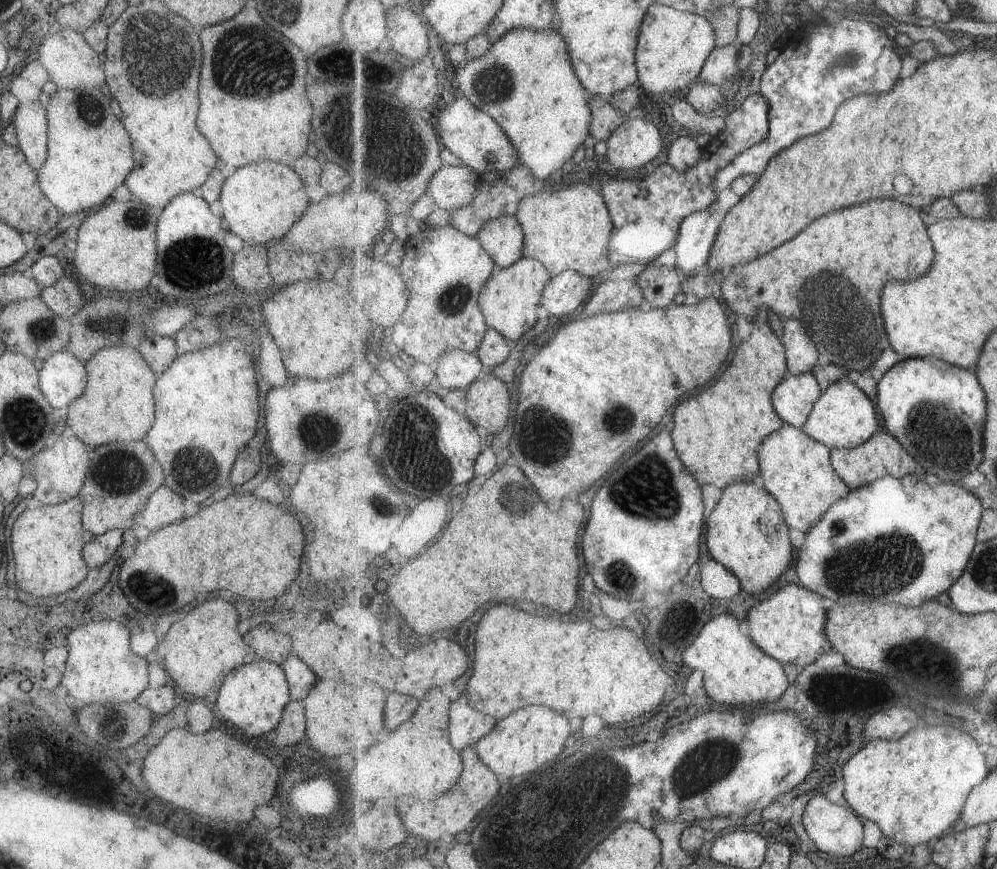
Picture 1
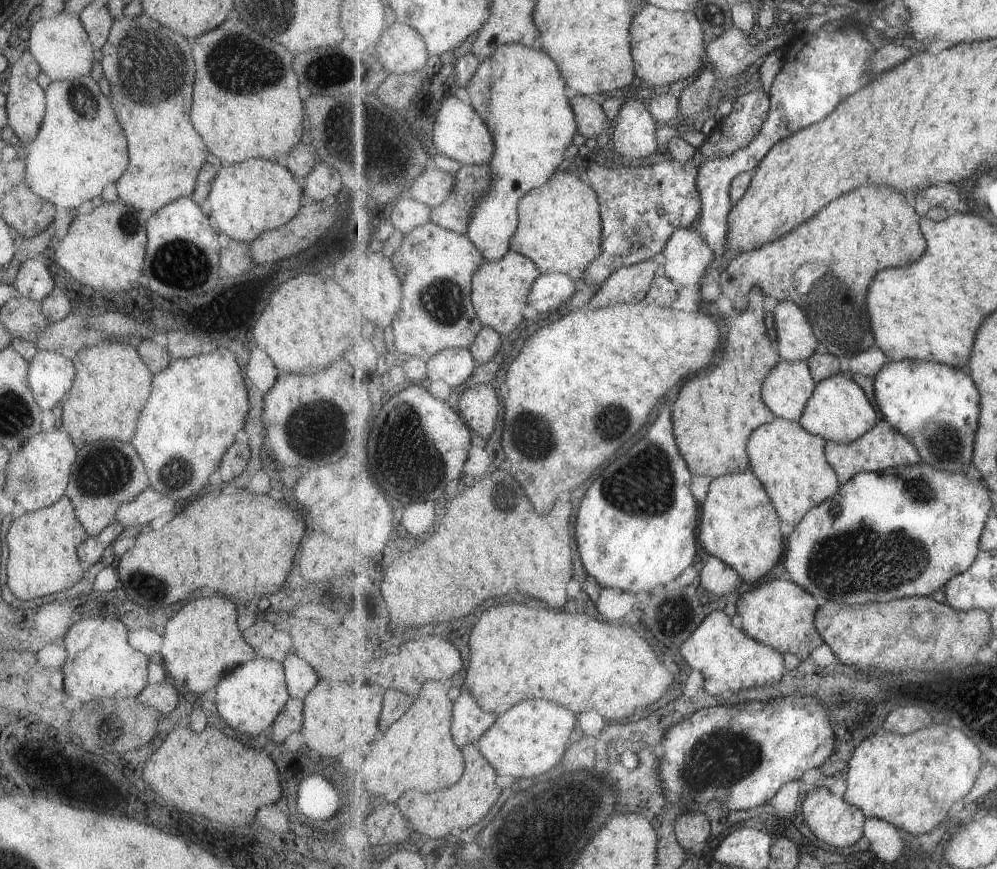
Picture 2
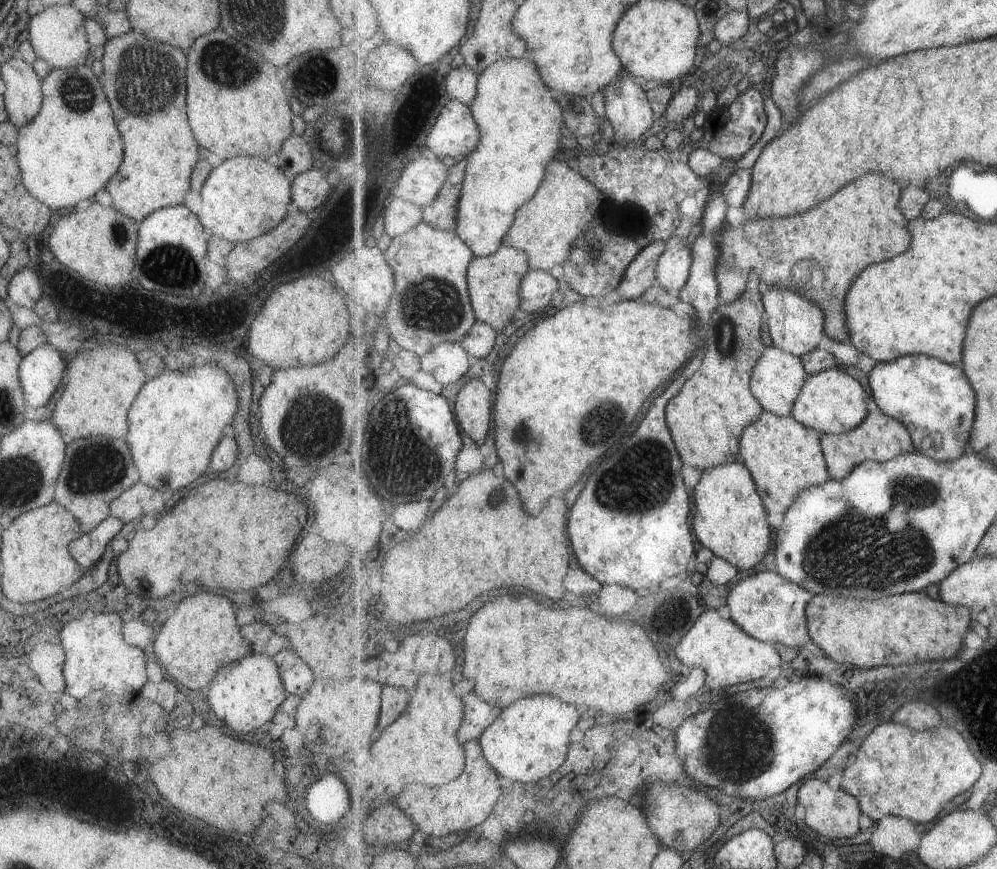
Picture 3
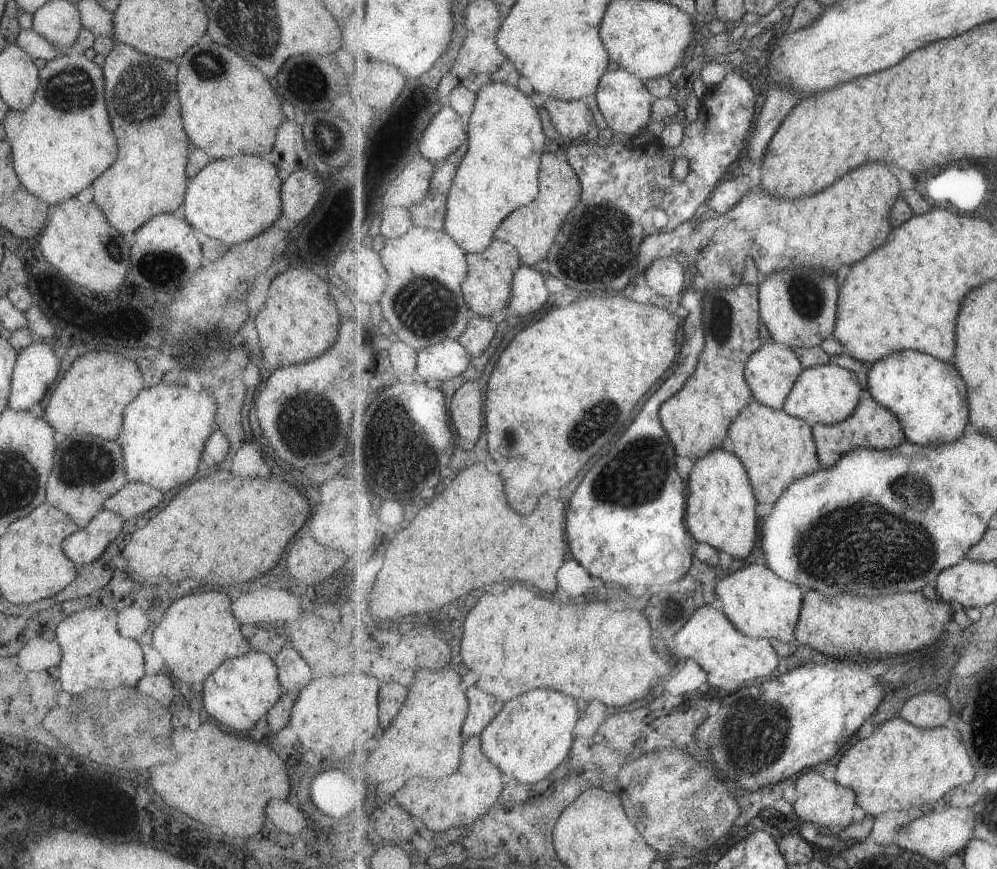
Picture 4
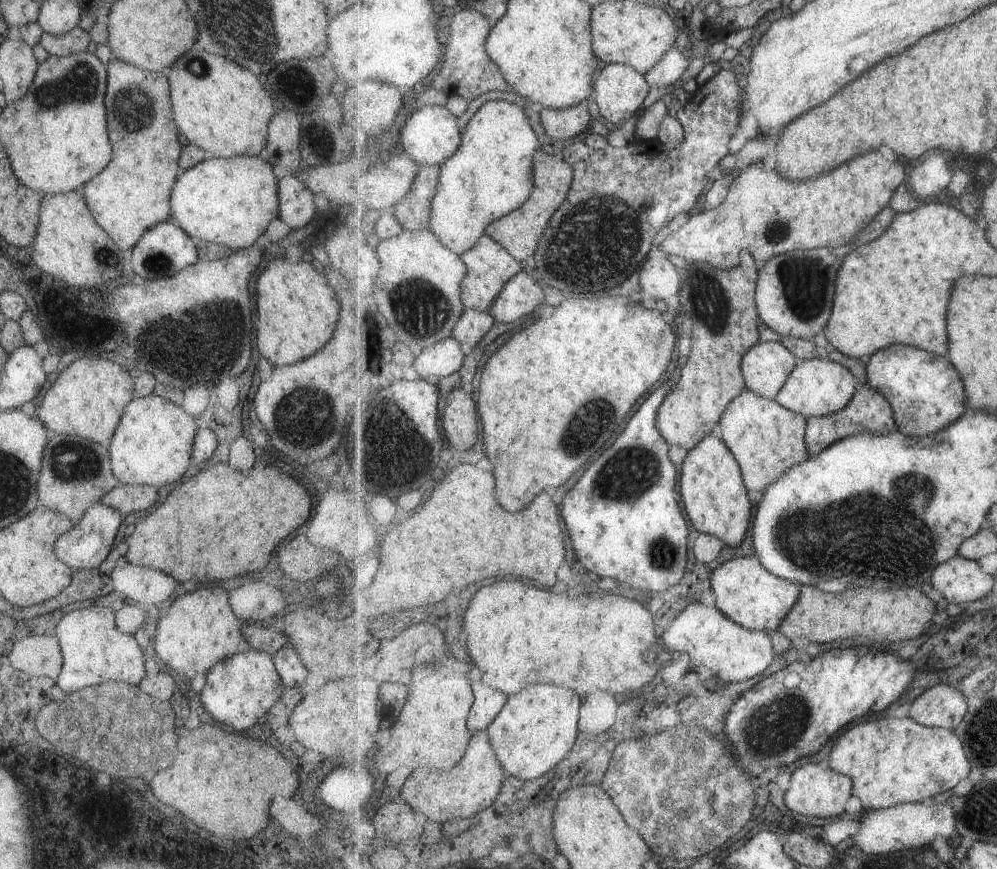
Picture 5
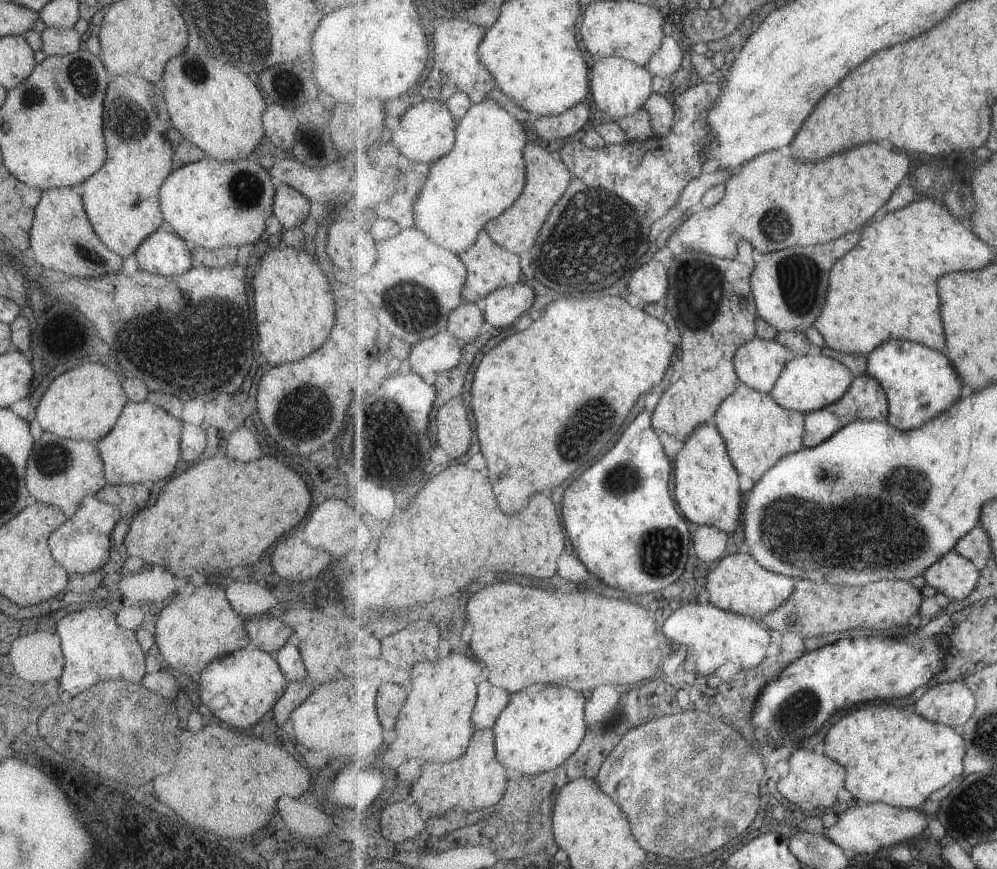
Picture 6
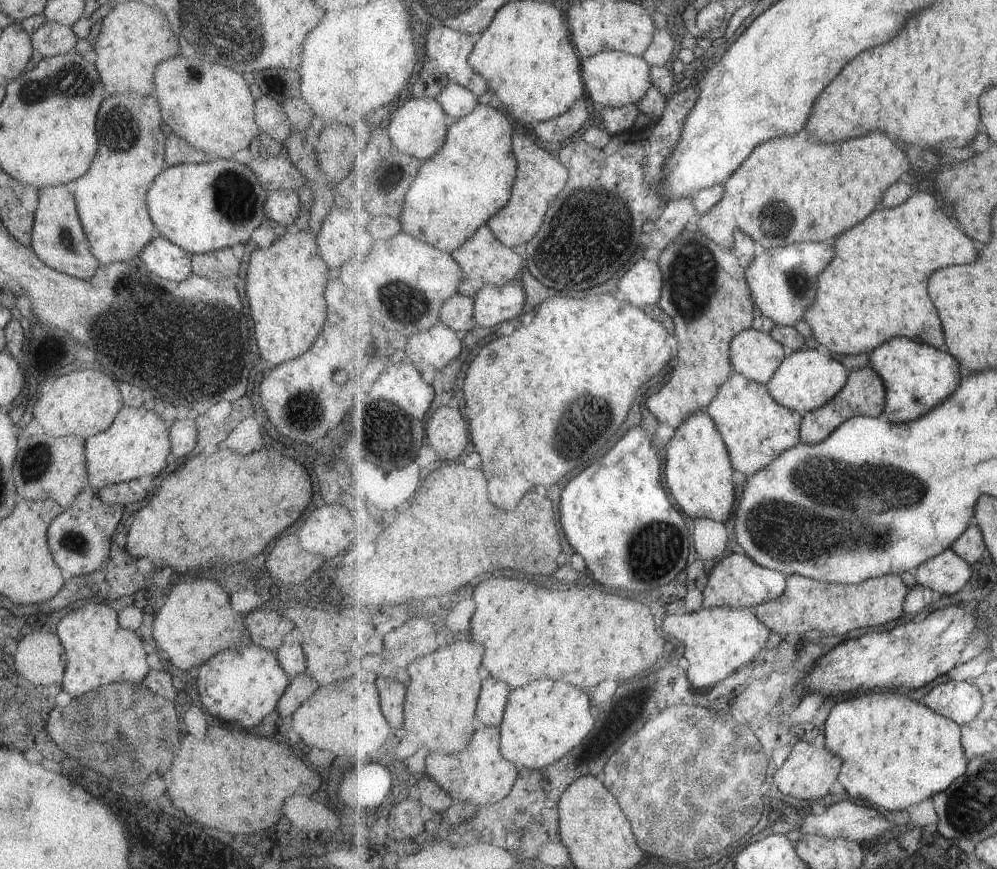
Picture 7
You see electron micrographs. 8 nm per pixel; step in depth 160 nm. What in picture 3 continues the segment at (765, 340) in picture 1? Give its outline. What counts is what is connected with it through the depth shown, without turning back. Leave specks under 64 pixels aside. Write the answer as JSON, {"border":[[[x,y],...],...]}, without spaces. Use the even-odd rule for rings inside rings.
{"border":[[[753,271],[739,300],[722,302],[714,308],[711,318],[701,328],[705,346],[702,365],[697,374],[685,382],[679,396],[668,404],[668,427],[672,430],[685,466],[704,471],[735,461],[745,428],[752,425],[765,410],[751,390],[752,374],[766,351],[761,336],[766,310],[759,284],[760,274]]]}

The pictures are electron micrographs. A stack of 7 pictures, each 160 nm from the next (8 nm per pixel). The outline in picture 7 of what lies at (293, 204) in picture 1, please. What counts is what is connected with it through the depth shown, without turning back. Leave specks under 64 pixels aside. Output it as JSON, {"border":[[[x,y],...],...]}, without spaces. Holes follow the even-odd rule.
{"border":[[[214,158],[206,163],[165,166],[150,182],[145,202],[155,234],[193,254],[250,240],[250,234],[265,220],[265,194],[257,176],[244,164]]]}

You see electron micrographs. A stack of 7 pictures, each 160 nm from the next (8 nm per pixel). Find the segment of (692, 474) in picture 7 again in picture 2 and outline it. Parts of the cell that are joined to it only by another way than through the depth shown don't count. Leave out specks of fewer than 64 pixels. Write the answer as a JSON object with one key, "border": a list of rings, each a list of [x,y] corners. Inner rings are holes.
{"border":[[[751,468],[742,473],[726,474],[713,478],[702,506],[701,526],[699,527],[700,543],[709,554],[732,566],[743,580],[754,584],[763,576],[767,576],[767,572],[771,572],[771,568],[781,560],[781,556],[783,556],[783,529],[780,514],[766,486]]]}

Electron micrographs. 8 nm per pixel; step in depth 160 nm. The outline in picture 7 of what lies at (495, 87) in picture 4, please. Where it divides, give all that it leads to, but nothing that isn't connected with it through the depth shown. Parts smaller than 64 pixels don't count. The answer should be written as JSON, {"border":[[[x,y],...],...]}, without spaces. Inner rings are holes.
{"border":[[[479,103],[472,113],[460,118],[456,121],[451,121],[448,127],[448,138],[445,146],[437,153],[433,158],[430,158],[421,167],[419,176],[413,181],[411,188],[407,191],[405,197],[405,208],[403,208],[403,214],[400,221],[402,224],[402,230],[407,234],[421,239],[423,242],[429,242],[429,244],[441,249],[442,251],[448,251],[449,253],[455,252],[460,249],[465,243],[473,239],[477,231],[483,226],[487,225],[490,218],[495,216],[495,213],[504,209],[510,203],[512,194],[514,193],[514,186],[518,177],[519,161],[514,150],[513,144],[513,126],[509,125],[509,118],[507,118],[506,112],[503,109],[494,108],[486,104]]]}

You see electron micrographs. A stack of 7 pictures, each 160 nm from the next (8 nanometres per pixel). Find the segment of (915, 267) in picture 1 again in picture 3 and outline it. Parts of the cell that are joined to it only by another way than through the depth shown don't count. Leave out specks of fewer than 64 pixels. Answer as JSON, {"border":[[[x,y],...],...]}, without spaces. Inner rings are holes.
{"border":[[[867,174],[859,178],[857,182],[851,182],[849,186],[841,188],[833,198],[821,202],[813,210],[793,215],[790,217],[771,217],[770,219],[749,219],[739,228],[725,226],[720,234],[720,257],[718,260],[717,278],[720,284],[720,299],[723,303],[734,303],[741,298],[746,291],[750,274],[757,271],[760,280],[769,287],[790,288],[797,290],[794,286],[793,270],[797,270],[797,262],[805,260],[815,260],[822,268],[826,276],[826,283],[820,289],[810,289],[804,291],[808,299],[818,308],[824,311],[826,320],[827,338],[841,342],[851,342],[850,330],[848,327],[848,314],[846,313],[846,296],[855,278],[871,264],[891,260],[903,252],[909,250],[911,246],[911,234],[909,234],[909,222],[903,216],[901,208],[901,186],[895,180],[889,180],[881,174]]]}

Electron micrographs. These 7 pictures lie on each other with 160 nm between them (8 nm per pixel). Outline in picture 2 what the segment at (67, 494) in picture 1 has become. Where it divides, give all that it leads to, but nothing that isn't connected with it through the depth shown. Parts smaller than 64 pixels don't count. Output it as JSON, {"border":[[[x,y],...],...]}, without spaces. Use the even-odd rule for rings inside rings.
{"border":[[[61,428],[34,434],[17,449],[8,451],[9,462],[3,491],[11,494],[25,511],[52,505],[64,494],[76,452],[72,438]]]}

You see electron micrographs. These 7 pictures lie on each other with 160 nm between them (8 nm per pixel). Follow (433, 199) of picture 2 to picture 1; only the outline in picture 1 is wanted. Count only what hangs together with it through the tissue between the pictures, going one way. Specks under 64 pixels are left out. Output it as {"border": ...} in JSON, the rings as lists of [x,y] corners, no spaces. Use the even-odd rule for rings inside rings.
{"border":[[[444,164],[433,176],[427,191],[433,195],[440,208],[451,212],[453,209],[472,204],[479,182],[480,175],[471,167],[465,164]]]}

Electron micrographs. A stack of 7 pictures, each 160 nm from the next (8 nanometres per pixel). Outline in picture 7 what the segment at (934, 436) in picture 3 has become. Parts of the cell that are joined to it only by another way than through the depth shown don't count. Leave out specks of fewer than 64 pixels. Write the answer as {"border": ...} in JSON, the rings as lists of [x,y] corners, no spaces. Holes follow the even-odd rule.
{"border":[[[889,339],[868,355],[869,364],[884,380],[886,405],[883,417],[892,423],[916,421],[949,398],[961,384],[961,364],[947,349],[938,349],[915,339]]]}

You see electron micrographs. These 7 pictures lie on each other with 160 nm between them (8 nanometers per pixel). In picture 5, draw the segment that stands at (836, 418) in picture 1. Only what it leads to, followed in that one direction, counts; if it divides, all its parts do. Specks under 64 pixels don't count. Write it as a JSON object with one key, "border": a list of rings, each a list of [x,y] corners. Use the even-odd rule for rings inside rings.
{"border":[[[827,358],[802,360],[790,374],[777,400],[781,406],[804,414],[807,418],[824,417],[843,410],[859,388],[857,378],[851,370]]]}

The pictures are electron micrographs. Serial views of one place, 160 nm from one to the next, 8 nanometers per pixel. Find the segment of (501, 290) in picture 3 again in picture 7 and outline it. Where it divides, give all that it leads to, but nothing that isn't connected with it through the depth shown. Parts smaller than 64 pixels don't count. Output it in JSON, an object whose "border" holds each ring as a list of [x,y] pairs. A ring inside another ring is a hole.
{"border":[[[488,224],[483,225],[473,239],[452,252],[452,255],[461,262],[466,274],[459,292],[463,296],[474,299],[485,285],[496,287],[508,285],[511,280],[515,280],[517,276],[521,275],[522,269],[525,267],[525,260],[521,258],[521,255],[502,243]]]}

